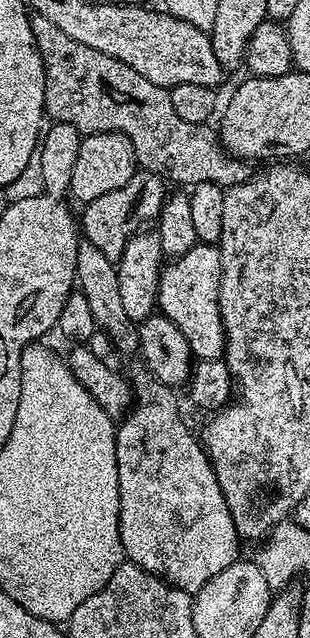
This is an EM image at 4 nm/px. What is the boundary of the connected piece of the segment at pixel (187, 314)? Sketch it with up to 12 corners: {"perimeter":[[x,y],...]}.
{"perimeter":[[197,243],[160,270],[156,304],[193,358],[224,356],[222,259]]}

